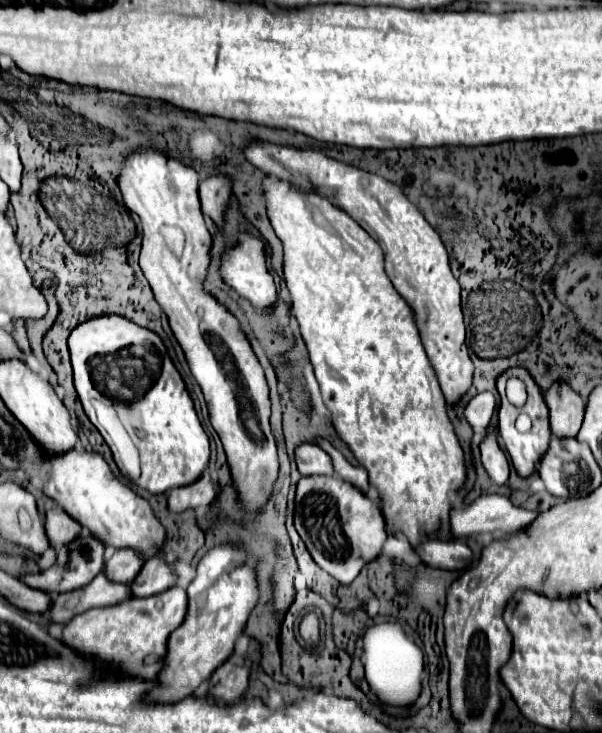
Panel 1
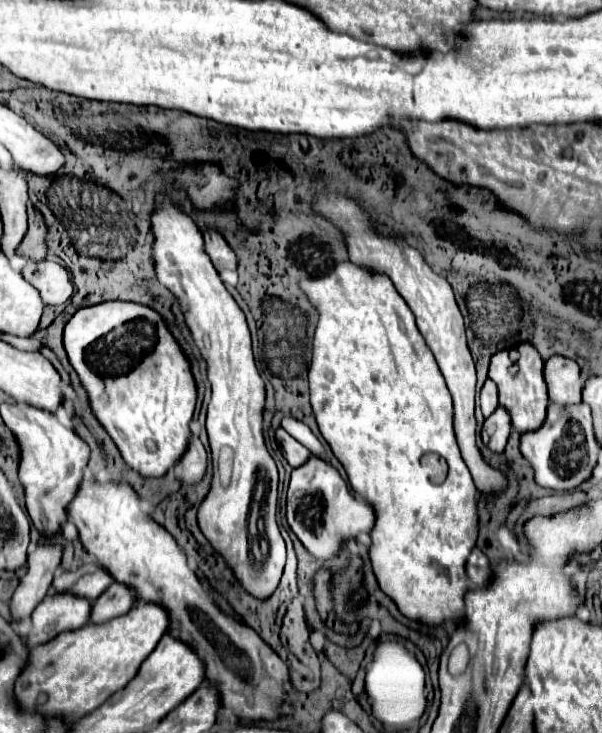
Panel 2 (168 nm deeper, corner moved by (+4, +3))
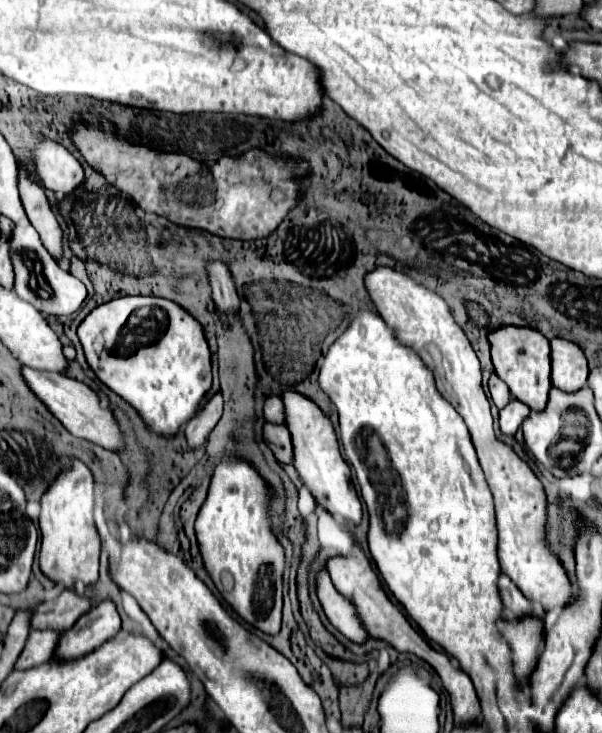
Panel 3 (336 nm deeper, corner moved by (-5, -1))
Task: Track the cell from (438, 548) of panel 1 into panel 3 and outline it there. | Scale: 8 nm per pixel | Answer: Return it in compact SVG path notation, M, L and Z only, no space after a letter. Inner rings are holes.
M499 574L497 578L497 586L499 586L499 594L503 600L503 610L505 614L513 614L513 616L525 616L531 612L533 606L529 606L529 600L521 594L521 590L513 584L513 580L507 578L507 574Z

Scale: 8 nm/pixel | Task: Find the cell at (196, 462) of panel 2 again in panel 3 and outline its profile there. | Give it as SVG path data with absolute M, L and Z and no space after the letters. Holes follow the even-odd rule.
M221 394L213 396L185 426L185 438L191 450L199 450L207 444L207 438L223 414Z

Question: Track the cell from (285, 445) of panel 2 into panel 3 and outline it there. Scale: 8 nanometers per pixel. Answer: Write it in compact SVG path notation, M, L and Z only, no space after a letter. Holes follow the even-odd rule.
M265 424L265 442L269 444L269 448L273 450L273 454L277 456L277 460L281 464L293 464L293 442L291 442L291 434L285 426L277 426L277 424Z

